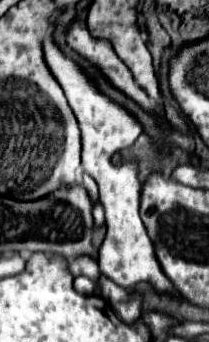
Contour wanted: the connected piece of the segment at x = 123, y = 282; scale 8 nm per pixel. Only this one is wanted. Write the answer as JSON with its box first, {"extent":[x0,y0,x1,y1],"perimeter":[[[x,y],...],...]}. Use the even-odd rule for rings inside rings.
{"extent":[44,25,182,299],"perimeter":[[[52,25],[44,35],[44,59],[52,71],[52,75],[58,79],[60,87],[64,89],[70,107],[74,109],[74,115],[80,123],[82,131],[82,169],[98,183],[100,189],[100,203],[106,211],[106,239],[100,247],[100,271],[106,275],[110,281],[124,289],[132,289],[140,281],[148,281],[156,293],[172,295],[176,299],[182,299],[180,291],[174,287],[170,279],[166,279],[154,247],[150,243],[150,237],[146,235],[146,227],[138,215],[138,203],[140,203],[140,183],[136,175],[136,163],[126,163],[122,167],[114,167],[110,163],[110,157],[120,151],[130,147],[138,135],[142,133],[140,123],[120,105],[116,105],[112,99],[102,95],[94,83],[80,71],[80,67],[68,59],[58,47],[52,43]]]}

